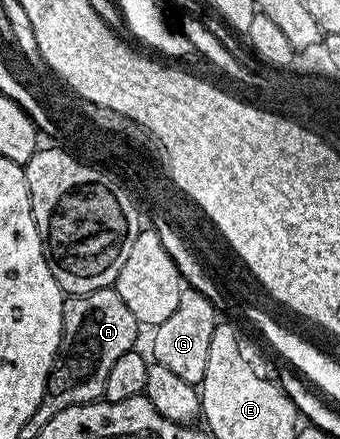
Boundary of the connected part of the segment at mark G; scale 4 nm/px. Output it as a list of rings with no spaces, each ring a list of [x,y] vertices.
[[[191,286],[182,289],[175,313],[171,313],[171,317],[167,317],[167,321],[163,321],[152,332],[152,358],[171,369],[171,373],[183,377],[183,381],[200,385],[207,369],[207,349],[211,349],[211,333],[215,333],[219,322],[219,316],[213,311],[216,311],[215,304],[203,293],[197,292]]]

